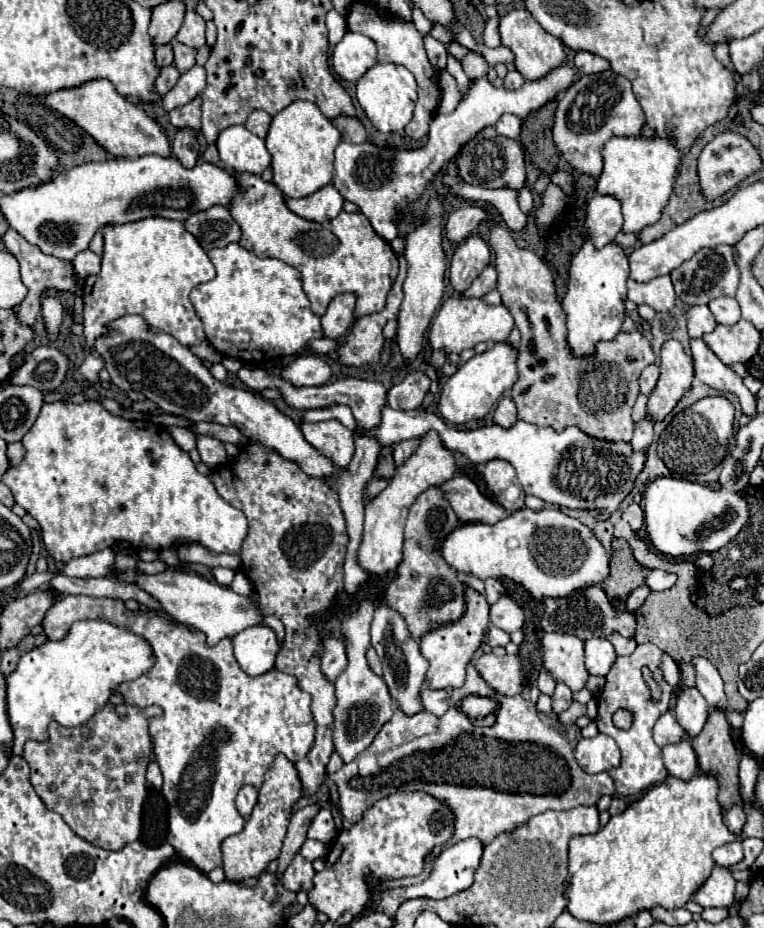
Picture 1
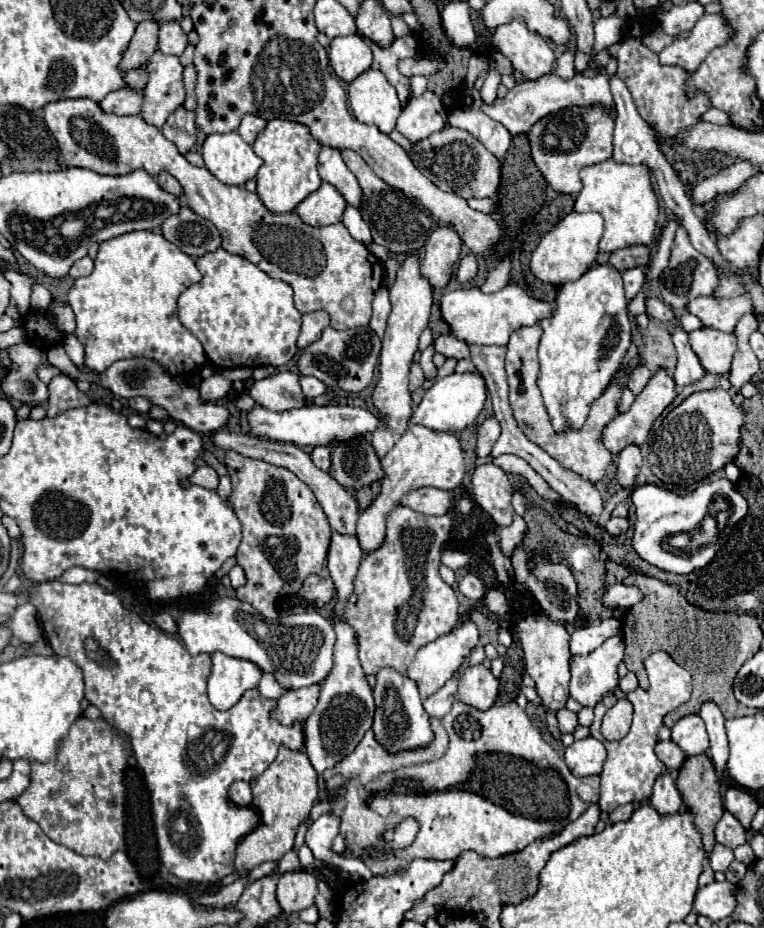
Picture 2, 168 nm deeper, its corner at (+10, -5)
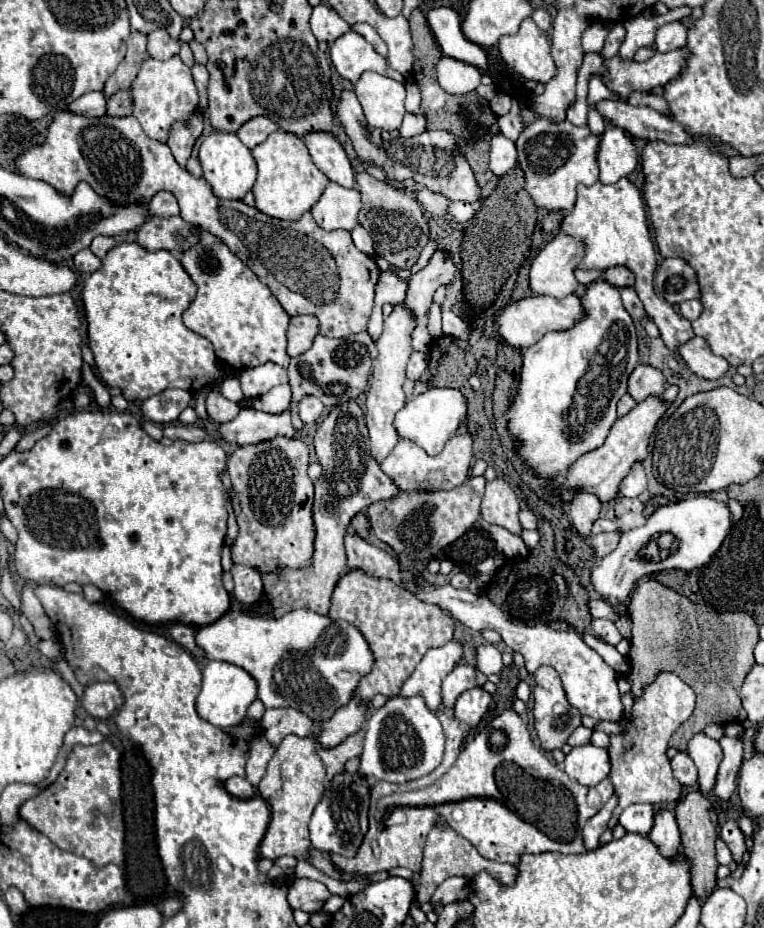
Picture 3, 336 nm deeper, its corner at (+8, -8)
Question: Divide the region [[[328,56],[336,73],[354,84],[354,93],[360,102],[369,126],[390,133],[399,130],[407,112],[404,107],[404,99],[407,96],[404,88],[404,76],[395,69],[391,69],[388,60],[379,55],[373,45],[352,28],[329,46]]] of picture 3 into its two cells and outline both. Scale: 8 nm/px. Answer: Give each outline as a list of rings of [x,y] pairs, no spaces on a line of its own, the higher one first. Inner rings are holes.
[[[352,28],[329,46],[328,56],[336,73],[352,84],[356,84],[367,71],[405,82],[404,76],[391,69],[388,60],[379,55],[373,45]]]
[[[373,71],[360,76],[353,90],[371,128],[390,133],[399,130],[407,112],[404,87],[403,82]]]

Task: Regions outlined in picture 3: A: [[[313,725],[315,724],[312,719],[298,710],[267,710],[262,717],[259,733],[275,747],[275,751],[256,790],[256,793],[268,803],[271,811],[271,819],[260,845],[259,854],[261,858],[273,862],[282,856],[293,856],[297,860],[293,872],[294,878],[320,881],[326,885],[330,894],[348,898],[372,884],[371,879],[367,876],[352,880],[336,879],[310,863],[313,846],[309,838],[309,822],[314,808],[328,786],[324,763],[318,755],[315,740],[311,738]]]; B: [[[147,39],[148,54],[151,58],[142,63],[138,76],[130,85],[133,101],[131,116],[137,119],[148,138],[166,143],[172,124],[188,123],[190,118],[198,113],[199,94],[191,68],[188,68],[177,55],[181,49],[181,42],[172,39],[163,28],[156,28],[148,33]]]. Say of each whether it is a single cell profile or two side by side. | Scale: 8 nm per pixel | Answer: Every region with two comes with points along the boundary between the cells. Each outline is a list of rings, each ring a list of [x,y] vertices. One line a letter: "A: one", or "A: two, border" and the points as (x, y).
A: two, border (310, 737), (291, 733), (276, 747)
B: two, border (176, 55), (174, 54), (167, 59), (150, 58)

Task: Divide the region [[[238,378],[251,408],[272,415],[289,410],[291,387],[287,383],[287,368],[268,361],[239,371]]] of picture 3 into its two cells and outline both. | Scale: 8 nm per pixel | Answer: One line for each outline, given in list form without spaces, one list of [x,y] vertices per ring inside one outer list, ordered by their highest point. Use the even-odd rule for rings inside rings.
[[[268,361],[264,365],[239,371],[238,378],[244,397],[250,402],[255,397],[268,393],[274,387],[287,383],[288,374],[287,368]]]
[[[289,383],[276,386],[268,393],[255,397],[249,402],[251,408],[263,413],[277,415],[289,410],[291,404],[291,387]]]

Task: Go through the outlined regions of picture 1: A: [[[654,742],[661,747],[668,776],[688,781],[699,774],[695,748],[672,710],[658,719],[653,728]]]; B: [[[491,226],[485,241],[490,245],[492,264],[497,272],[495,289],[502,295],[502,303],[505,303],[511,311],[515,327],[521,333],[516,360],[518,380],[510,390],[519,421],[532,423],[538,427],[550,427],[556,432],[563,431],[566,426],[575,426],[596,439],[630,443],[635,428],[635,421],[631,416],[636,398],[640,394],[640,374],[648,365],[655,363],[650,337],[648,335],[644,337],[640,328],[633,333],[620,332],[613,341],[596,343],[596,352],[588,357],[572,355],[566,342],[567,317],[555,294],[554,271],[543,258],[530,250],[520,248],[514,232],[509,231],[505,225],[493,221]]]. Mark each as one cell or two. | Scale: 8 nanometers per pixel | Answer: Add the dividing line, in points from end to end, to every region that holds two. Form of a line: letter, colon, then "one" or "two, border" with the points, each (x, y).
A: two, border (685, 736), (678, 742), (668, 743), (661, 748)
B: one

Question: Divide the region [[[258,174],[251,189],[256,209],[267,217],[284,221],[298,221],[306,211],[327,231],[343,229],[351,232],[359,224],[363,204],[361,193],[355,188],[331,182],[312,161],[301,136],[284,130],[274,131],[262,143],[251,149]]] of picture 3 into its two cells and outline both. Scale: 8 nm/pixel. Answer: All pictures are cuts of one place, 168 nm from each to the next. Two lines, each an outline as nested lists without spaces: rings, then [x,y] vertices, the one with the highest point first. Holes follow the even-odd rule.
[[[284,130],[274,131],[262,143],[251,149],[258,174],[251,189],[256,209],[267,217],[284,221],[298,221],[306,211],[318,203],[330,179],[314,165],[301,136]]]
[[[330,182],[326,190],[322,192],[318,203],[312,207],[311,215],[313,215],[316,224],[327,231],[343,229],[351,232],[359,224],[359,213],[362,207],[361,193],[356,187],[347,188],[338,183]]]

